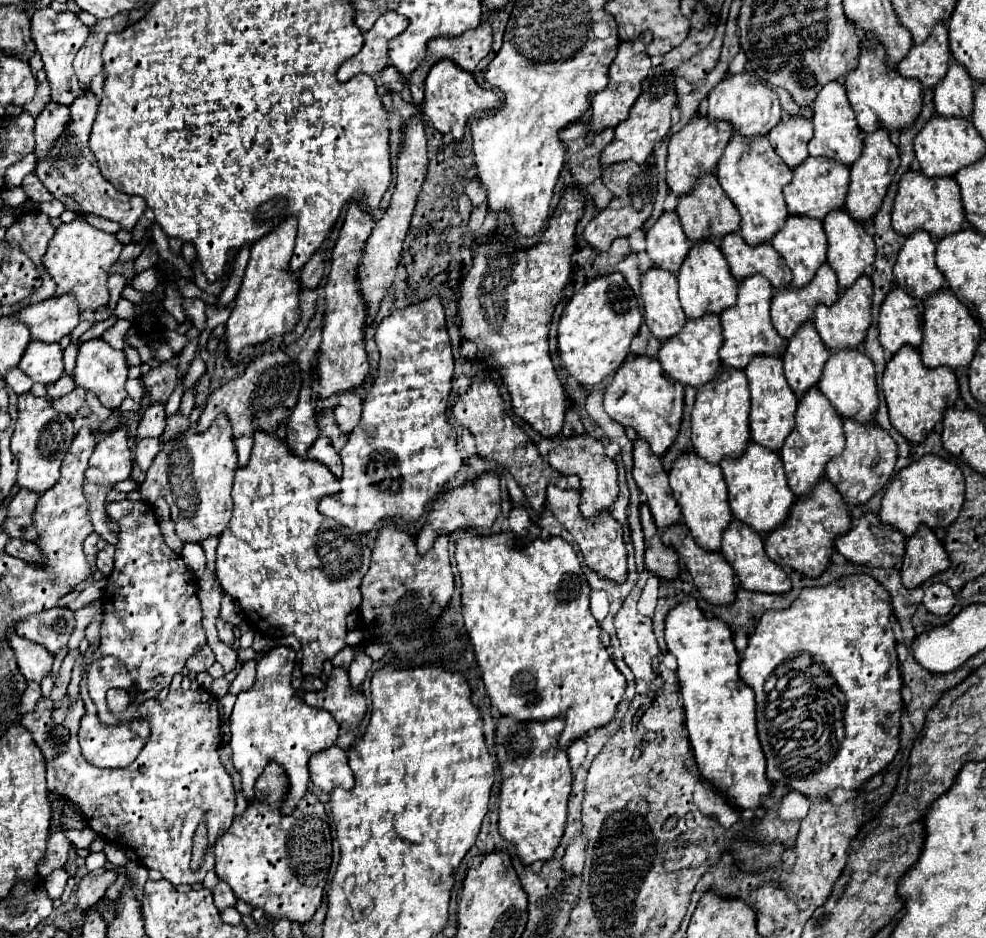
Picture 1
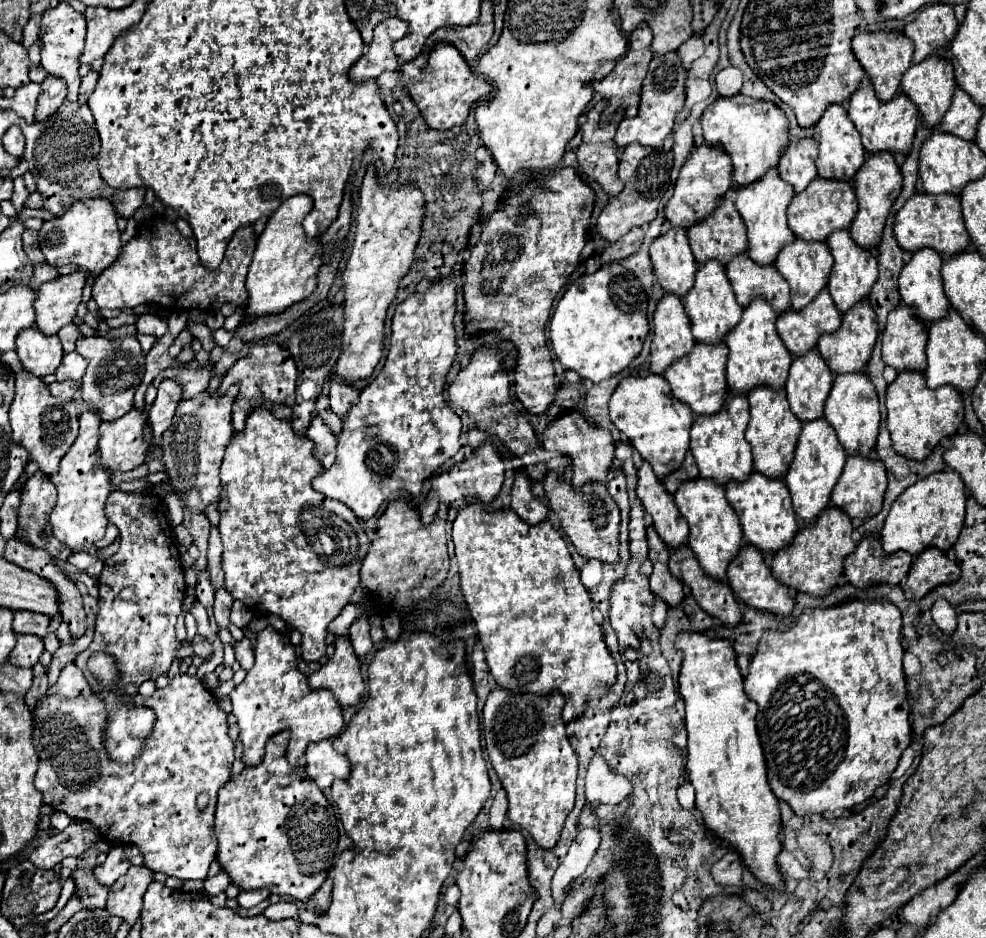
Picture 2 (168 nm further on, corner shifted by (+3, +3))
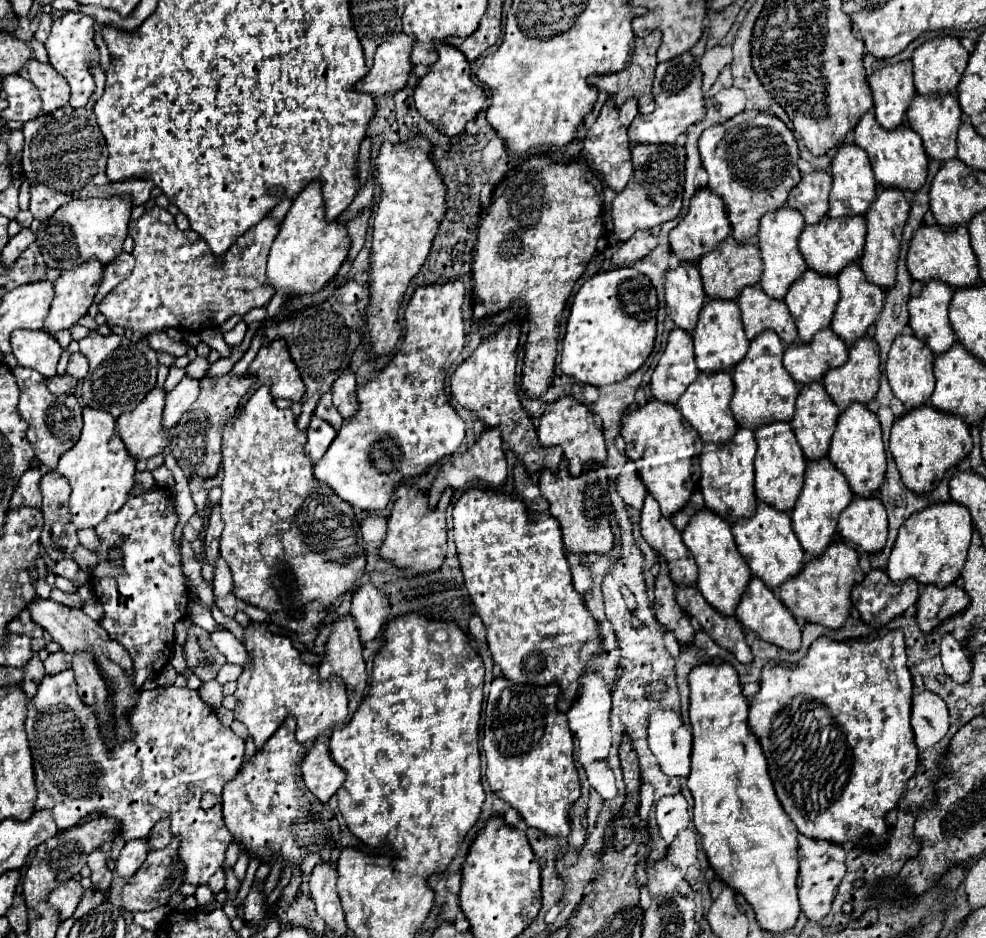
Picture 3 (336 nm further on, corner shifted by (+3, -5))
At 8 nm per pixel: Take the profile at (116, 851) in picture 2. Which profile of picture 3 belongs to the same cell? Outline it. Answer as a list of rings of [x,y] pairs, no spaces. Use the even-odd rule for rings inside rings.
[[[146,838],[126,842],[126,846],[122,848],[122,852],[120,852],[118,860],[116,860],[114,872],[116,872],[120,878],[130,878],[130,876],[142,866],[142,862],[146,860],[146,856],[148,856]]]

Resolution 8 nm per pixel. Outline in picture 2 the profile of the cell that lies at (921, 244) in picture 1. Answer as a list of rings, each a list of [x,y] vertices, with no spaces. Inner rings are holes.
[[[922,248],[918,252],[912,254],[912,260],[906,262],[906,266],[902,268],[902,274],[900,274],[900,280],[898,280],[898,288],[900,288],[900,298],[902,302],[914,310],[914,314],[924,320],[924,322],[936,322],[936,320],[942,320],[948,310],[950,310],[950,304],[948,304],[948,298],[946,294],[942,292],[942,274],[940,274],[940,268],[942,268],[942,256],[930,248]]]

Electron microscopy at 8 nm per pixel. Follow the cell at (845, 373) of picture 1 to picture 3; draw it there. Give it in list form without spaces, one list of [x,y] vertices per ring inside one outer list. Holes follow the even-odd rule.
[[[852,402],[846,410],[842,410],[842,416],[836,422],[836,430],[830,442],[828,458],[836,464],[836,468],[846,474],[846,480],[854,494],[870,496],[872,492],[876,492],[882,486],[886,472],[886,452],[882,444],[878,416],[860,402]]]

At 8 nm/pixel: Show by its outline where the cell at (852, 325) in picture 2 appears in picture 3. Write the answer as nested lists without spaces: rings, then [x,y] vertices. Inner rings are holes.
[[[862,336],[856,344],[852,344],[848,350],[848,360],[838,368],[830,368],[822,378],[824,388],[828,390],[830,398],[838,404],[840,410],[844,410],[844,406],[850,406],[852,402],[866,404],[868,400],[872,400],[878,392],[878,382],[880,382],[880,356],[876,340],[870,336]]]

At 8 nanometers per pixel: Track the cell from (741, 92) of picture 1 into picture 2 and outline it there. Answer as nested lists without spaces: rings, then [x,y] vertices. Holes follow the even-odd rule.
[[[744,94],[718,98],[712,106],[708,106],[702,114],[702,130],[706,144],[722,148],[732,158],[734,184],[740,188],[764,178],[768,170],[778,168],[780,154],[790,142],[786,114],[772,102],[752,100]]]

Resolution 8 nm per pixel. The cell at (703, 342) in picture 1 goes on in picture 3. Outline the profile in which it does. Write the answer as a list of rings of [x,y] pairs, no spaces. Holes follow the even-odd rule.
[[[700,372],[698,380],[694,380],[692,386],[686,388],[686,392],[680,396],[676,406],[682,412],[682,416],[698,430],[704,442],[714,442],[720,446],[726,444],[736,432],[736,420],[728,406],[732,392],[734,386],[732,386],[732,376],[728,372]]]

